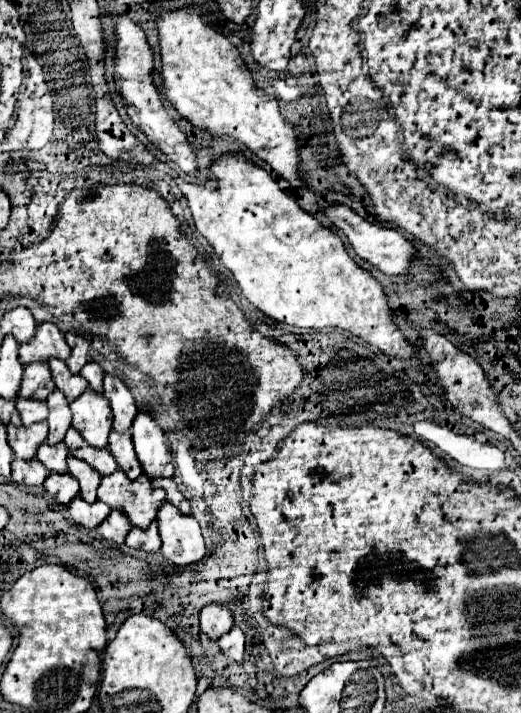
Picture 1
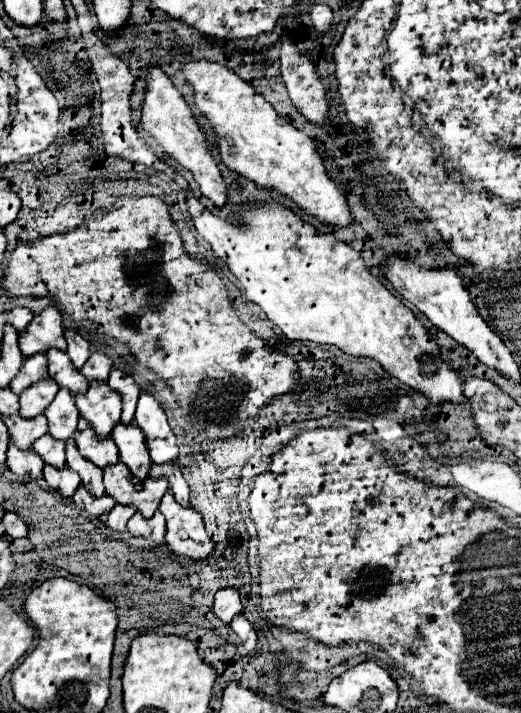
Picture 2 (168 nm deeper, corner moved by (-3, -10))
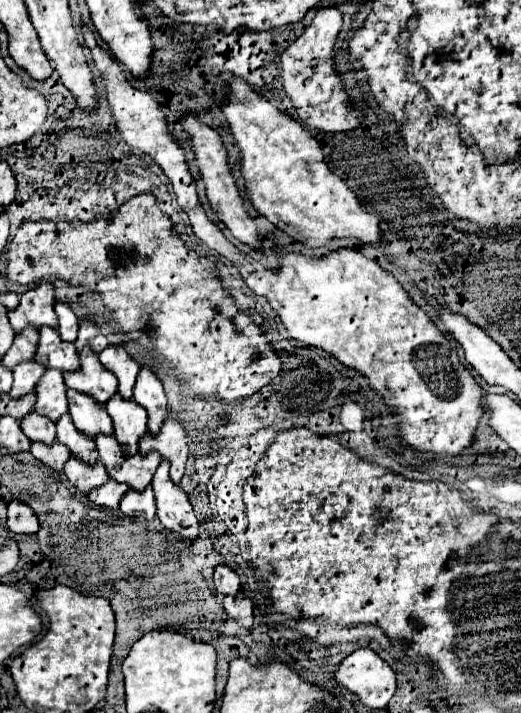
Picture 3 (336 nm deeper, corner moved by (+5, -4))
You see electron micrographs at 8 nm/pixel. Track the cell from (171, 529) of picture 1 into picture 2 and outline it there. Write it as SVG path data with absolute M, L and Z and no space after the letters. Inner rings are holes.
M165 492L159 504L159 512L167 520L165 542L173 554L203 560L211 554L213 542L203 528L203 518L197 510L181 506L173 500L173 492Z

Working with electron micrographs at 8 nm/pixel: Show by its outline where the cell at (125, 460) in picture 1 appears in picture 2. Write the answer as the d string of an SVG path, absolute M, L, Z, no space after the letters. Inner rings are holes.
M117 424L117 428L113 428L113 436L111 436L119 448L121 454L121 462L129 464L129 470L133 472L133 476L137 476L139 480L145 480L149 474L149 464L153 464L149 460L149 450L145 448L145 434L141 434L141 430L135 424Z

